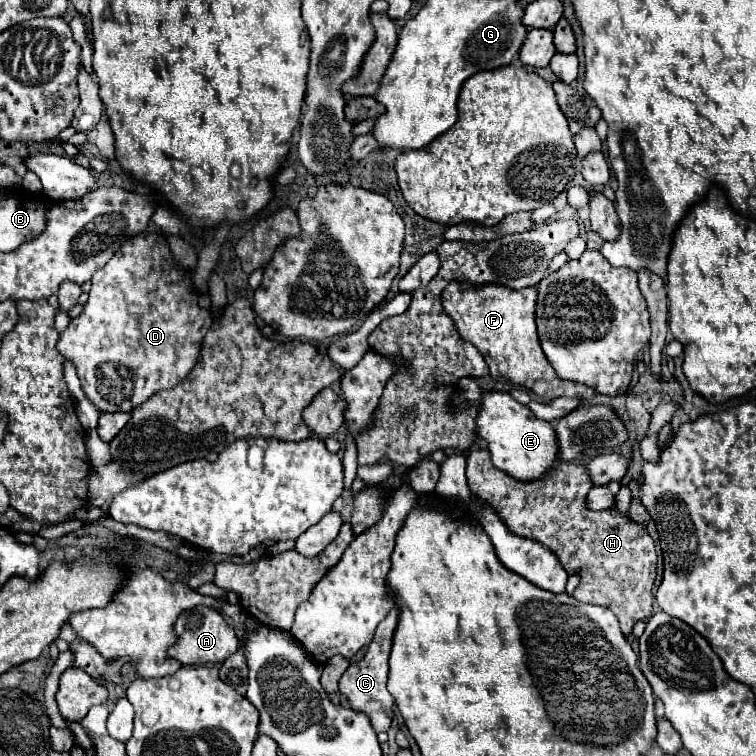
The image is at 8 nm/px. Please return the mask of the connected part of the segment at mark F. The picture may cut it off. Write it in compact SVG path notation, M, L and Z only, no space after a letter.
M450 282L446 292L442 294L442 302L460 338L474 344L480 350L480 354L484 356L490 368L490 376L494 380L526 386L528 390L532 390L536 396L544 398L546 402L552 402L554 398L560 398L560 396L582 398L584 402L590 402L596 396L592 388L558 378L554 368L546 360L540 348L540 338L538 338L536 320L534 320L536 288L508 290L502 286L486 284L486 286L470 286L462 290L458 282Z

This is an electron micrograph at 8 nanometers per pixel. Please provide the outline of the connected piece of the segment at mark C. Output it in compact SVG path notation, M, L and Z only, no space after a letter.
M392 608L388 612L388 616L378 626L376 636L374 636L372 644L368 646L364 658L358 660L358 662L352 662L350 668L340 678L340 692L350 698L350 708L368 714L370 716L370 722L372 722L372 726L374 726L376 732L386 732L390 728L390 724L392 724L394 698L386 690L386 678L388 678L388 656L390 656L392 638L394 638L396 626L398 626L398 616L400 616L398 608Z

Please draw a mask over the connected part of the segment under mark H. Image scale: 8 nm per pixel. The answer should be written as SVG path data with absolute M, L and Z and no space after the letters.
M480 448L468 456L466 480L472 496L496 510L512 534L544 544L558 556L568 574L580 576L580 584L574 592L580 602L610 608L626 636L632 634L638 620L650 618L658 558L654 540L648 536L644 524L634 522L616 508L600 512L588 510L586 494L592 488L592 480L586 466L560 462L544 480L518 482L498 470L490 460L490 452Z

